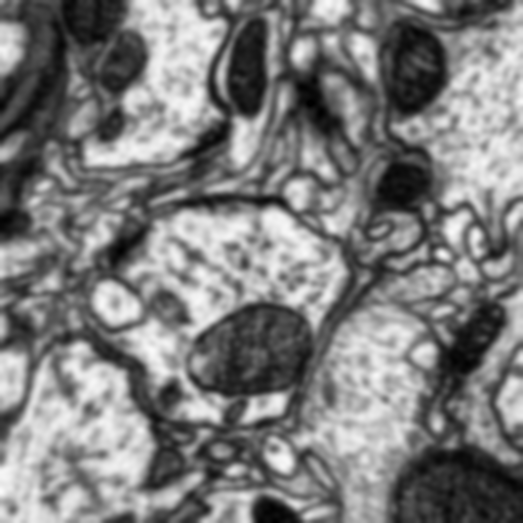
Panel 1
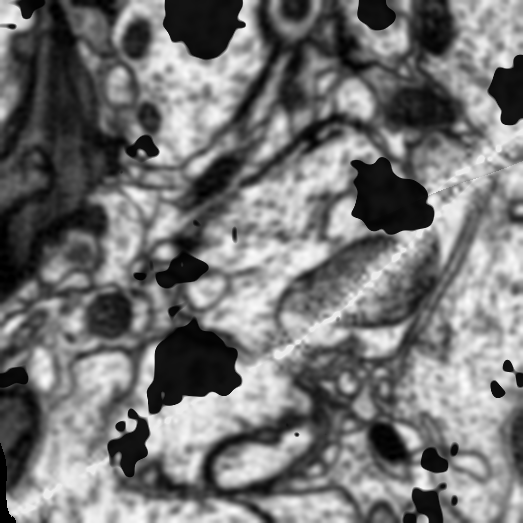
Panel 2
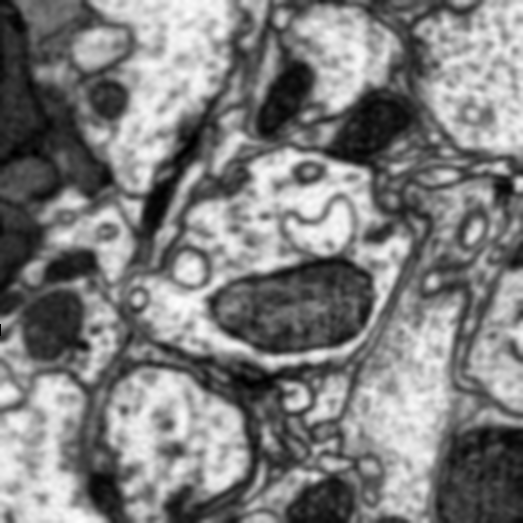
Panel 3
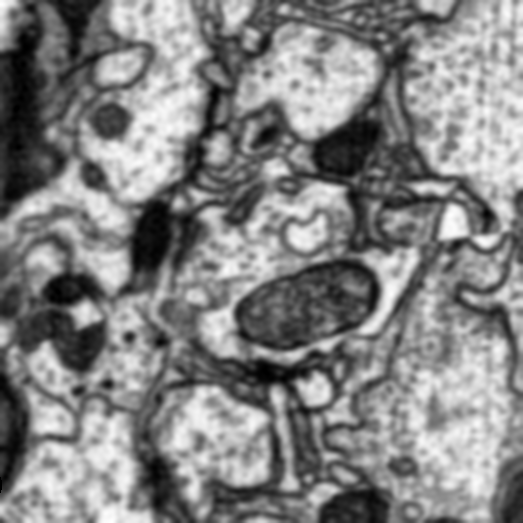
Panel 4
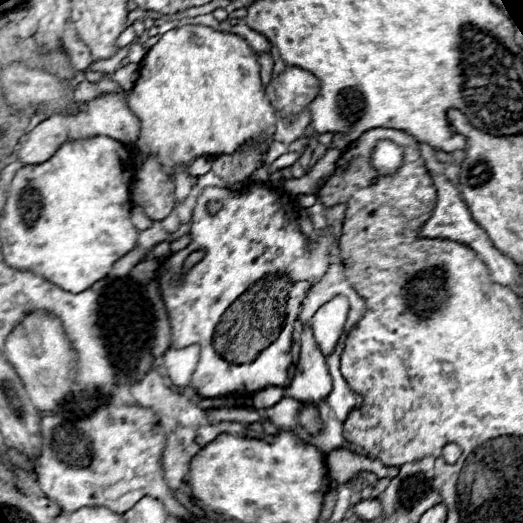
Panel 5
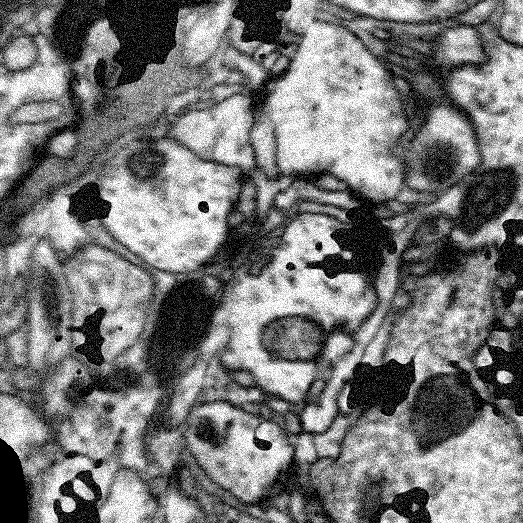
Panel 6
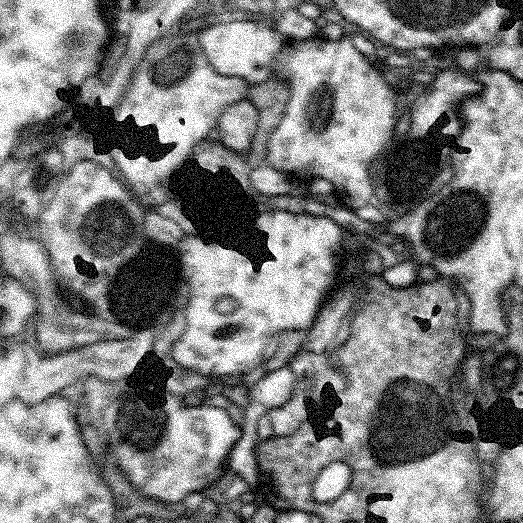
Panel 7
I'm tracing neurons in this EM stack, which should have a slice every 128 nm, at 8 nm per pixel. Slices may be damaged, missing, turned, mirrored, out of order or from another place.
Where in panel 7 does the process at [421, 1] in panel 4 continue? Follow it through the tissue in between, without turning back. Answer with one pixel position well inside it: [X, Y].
[417, 169]

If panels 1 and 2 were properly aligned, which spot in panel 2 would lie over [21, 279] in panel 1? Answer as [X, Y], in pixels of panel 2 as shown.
[89, 278]

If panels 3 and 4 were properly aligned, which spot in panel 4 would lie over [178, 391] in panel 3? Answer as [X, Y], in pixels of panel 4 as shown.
[209, 398]

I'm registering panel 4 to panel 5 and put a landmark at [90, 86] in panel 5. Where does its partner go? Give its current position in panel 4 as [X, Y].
[205, 24]

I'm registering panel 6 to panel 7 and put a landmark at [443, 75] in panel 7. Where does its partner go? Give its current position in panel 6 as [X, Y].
[437, 51]

